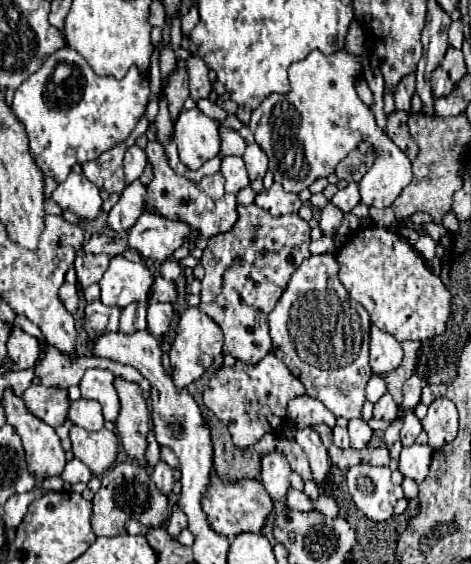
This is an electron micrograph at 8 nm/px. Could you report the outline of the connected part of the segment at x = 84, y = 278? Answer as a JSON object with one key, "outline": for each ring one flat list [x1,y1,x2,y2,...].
{"outline":[[79,247,75,253,77,287,87,289,89,285,97,283,103,277,105,267,109,265,109,259,111,259,109,255,89,255,89,253,85,253,83,247]]}

